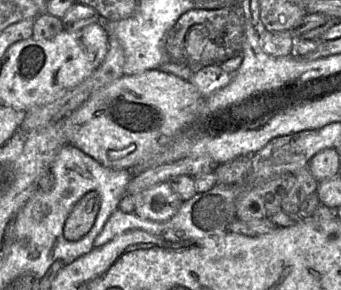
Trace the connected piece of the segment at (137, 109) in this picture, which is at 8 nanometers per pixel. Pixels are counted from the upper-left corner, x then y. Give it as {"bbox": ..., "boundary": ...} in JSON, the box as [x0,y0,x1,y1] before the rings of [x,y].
{"bbox":[65,70,203,170],"boundary":[[[149,70],[123,75],[65,118],[65,138],[105,167],[134,170],[199,116],[203,100],[190,82],[173,74]]]}

